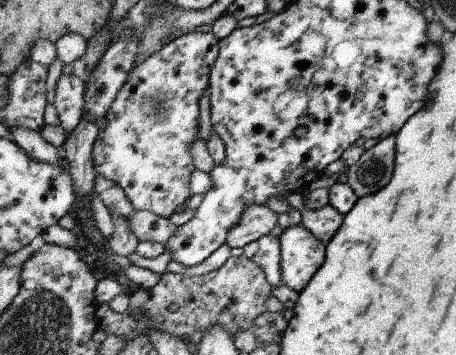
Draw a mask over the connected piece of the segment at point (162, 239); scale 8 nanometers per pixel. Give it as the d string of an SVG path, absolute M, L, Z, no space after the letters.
M136 211L125 219L139 241L150 241L164 246L176 228L170 219L150 211Z

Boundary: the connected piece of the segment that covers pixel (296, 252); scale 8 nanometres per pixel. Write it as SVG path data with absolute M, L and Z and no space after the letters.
M304 225L285 226L277 231L281 248L281 282L300 292L324 262L326 245Z

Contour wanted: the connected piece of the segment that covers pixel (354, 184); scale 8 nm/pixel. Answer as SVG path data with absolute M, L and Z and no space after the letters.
M395 135L379 140L372 148L365 150L344 176L358 198L382 190L392 176L395 163Z

